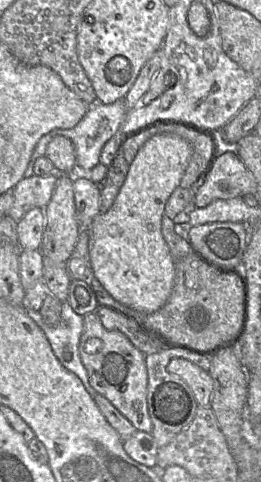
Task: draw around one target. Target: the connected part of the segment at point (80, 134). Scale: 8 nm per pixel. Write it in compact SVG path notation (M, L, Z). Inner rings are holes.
M124 98L119 99L111 104L104 104L100 100L95 99L94 101L88 104L88 110L86 114L73 128L54 129L46 134L46 135L56 134L56 136L65 136L69 138L74 144L75 153L76 153L77 172L74 172L73 176L75 174L81 174L81 175L84 175L84 177L86 177L87 179L90 179L90 171L92 170L93 167L95 167L97 164L100 163L100 154L101 154L104 144L110 138L112 138L119 132L120 126L124 120L126 111L127 111L127 108L124 102Z

